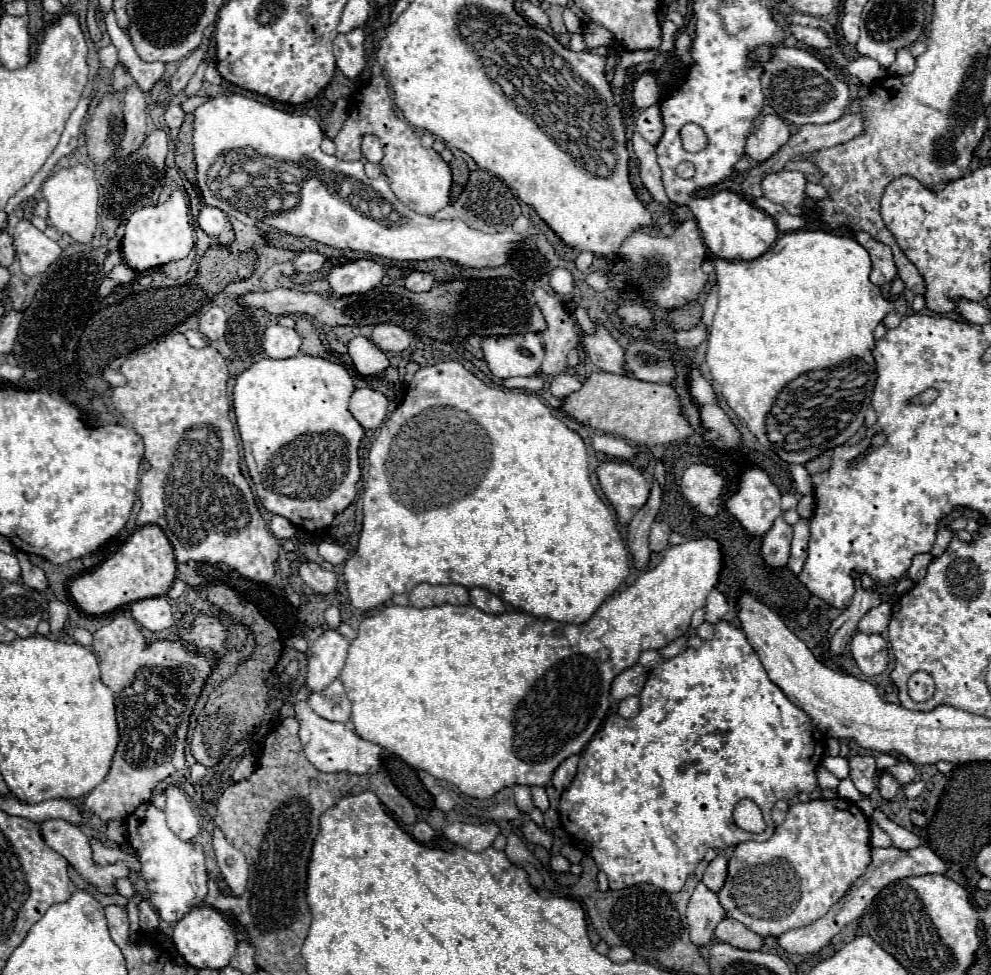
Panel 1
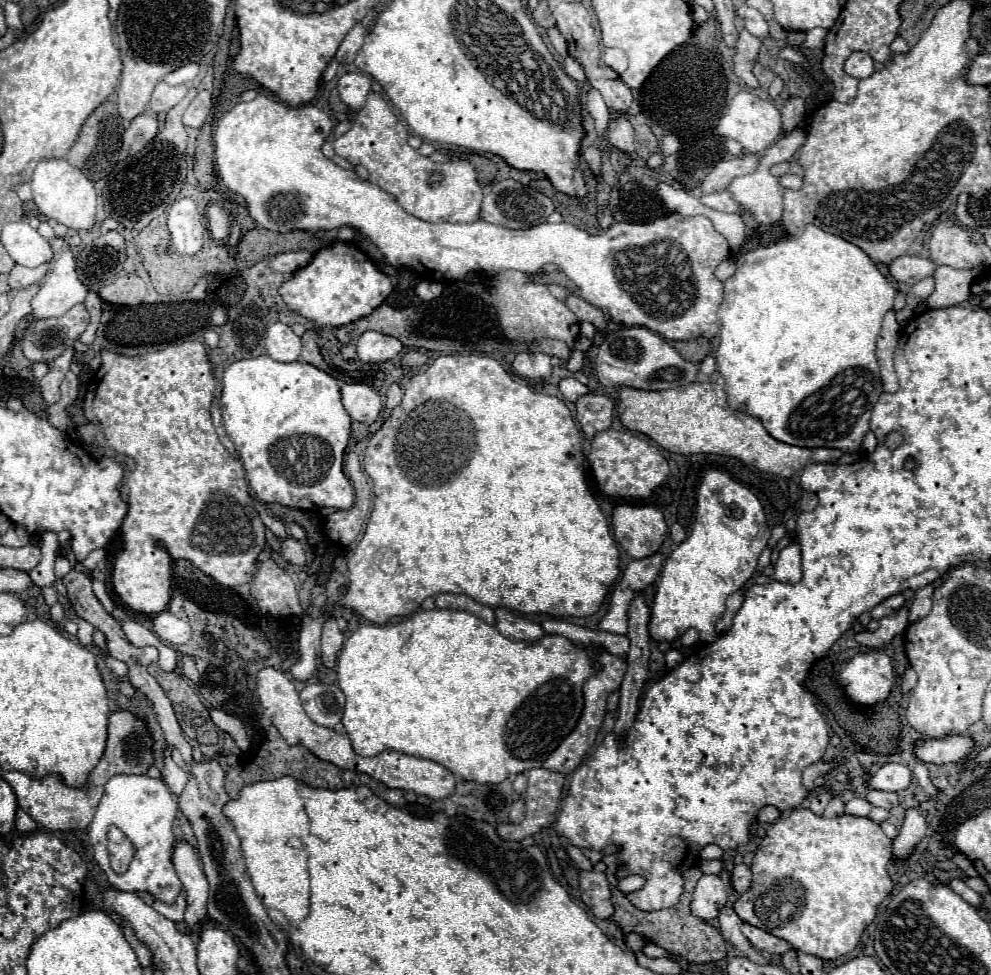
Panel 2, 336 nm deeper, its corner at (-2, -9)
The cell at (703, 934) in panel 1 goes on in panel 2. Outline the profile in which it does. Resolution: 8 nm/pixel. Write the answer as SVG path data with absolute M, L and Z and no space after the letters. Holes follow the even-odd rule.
M703 875L693 891L691 913L703 921L711 921L719 915L725 903L727 903L727 891L723 879L717 875Z

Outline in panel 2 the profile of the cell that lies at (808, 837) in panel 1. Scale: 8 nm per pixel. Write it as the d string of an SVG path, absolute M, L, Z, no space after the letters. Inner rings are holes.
M799 807L793 809L785 819L769 825L751 863L753 883L743 895L739 895L733 909L741 921L785 939L797 951L815 955L819 959L839 959L857 947L861 933L875 919L879 903L893 889L887 875L889 859L891 839L885 837L879 823L871 821L869 817L839 815L825 819L805 807Z

